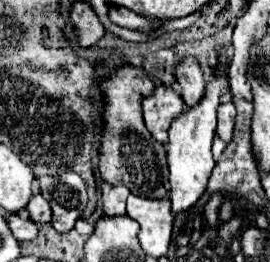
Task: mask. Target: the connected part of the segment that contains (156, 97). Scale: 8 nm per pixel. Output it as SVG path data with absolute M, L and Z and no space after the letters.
M159 84L155 86L153 94L147 96L143 102L143 116L145 116L145 126L157 138L157 142L165 144L167 142L167 130L173 118L183 112L185 102L183 98L173 90L173 86Z

